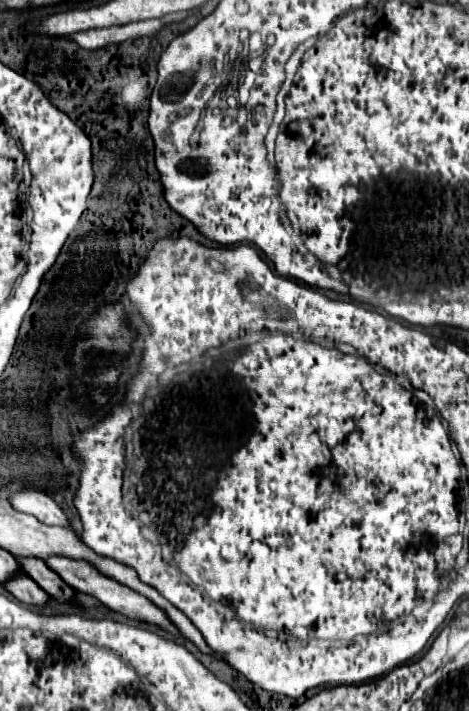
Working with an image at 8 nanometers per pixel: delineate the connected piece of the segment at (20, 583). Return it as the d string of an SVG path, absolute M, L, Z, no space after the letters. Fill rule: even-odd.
M18 573L18 575L12 577L10 581L6 581L4 587L6 587L18 601L28 603L28 605L44 607L44 605L48 605L48 601L50 601L48 593L46 593L42 587L38 587L38 585L36 585L28 575L24 575L24 573Z

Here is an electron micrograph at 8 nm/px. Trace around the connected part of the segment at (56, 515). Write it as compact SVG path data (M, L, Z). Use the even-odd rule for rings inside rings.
M36 489L16 491L16 493L12 493L10 503L12 503L14 509L34 515L38 521L42 521L46 525L60 525L60 527L72 529L64 511L54 503L52 497L48 497L42 491L36 491Z

